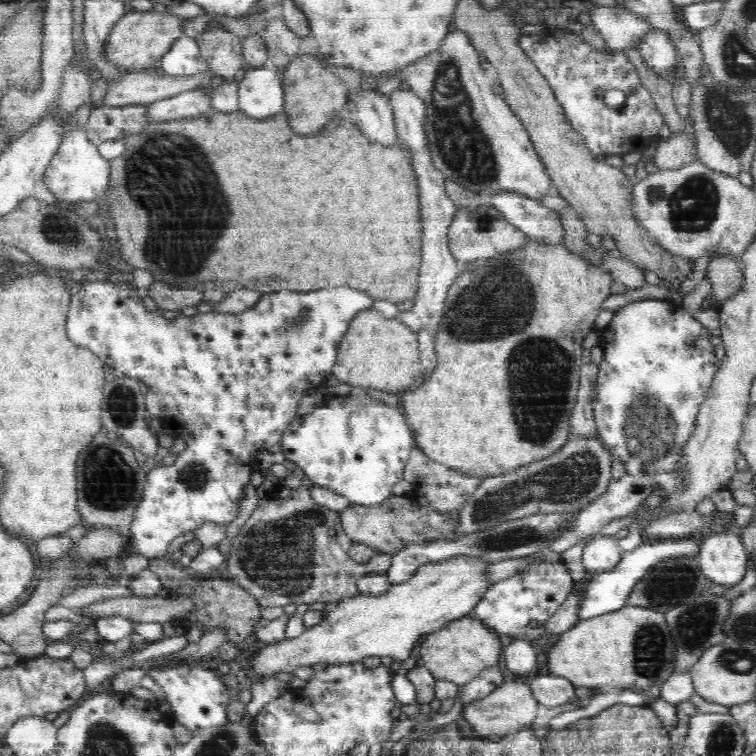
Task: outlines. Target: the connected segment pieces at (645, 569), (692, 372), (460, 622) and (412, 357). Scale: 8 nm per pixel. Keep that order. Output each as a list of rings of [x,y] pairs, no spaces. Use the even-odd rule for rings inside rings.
[[[656,540],[656,544],[642,544],[640,548],[632,552],[625,552],[622,560],[614,568],[597,573],[586,585],[578,609],[578,621],[620,610],[626,605],[629,594],[633,592],[637,582],[649,572],[656,562],[662,562],[672,556],[696,557],[696,552],[700,549],[700,542],[696,540],[668,540],[668,542]]]
[[[644,299],[629,303],[614,311],[614,316],[610,320],[610,326],[600,333],[601,345],[604,356],[599,364],[599,373],[597,376],[597,401],[593,406],[593,415],[597,426],[597,434],[600,441],[605,445],[615,458],[621,460],[626,470],[631,475],[652,475],[675,470],[675,466],[680,464],[684,456],[684,446],[692,438],[692,432],[697,422],[697,414],[703,399],[706,398],[706,392],[710,388],[714,374],[718,370],[721,362],[714,352],[714,342],[716,341],[694,316],[682,307],[682,304],[672,303],[669,300]]]
[[[471,615],[451,620],[441,630],[430,633],[420,646],[421,664],[436,680],[449,680],[462,686],[474,680],[486,666],[498,666],[502,655],[501,643],[494,632]]]
[[[366,309],[357,314],[349,324],[337,350],[337,361],[333,375],[339,382],[352,387],[375,388],[381,391],[400,394],[421,382],[416,378],[422,375],[421,356],[417,334],[399,319],[388,319],[376,309]]]

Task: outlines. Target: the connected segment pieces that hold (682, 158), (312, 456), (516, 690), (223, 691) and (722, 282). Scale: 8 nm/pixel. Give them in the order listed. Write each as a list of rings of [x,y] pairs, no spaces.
[[[686,130],[680,134],[674,134],[666,140],[659,141],[652,162],[658,171],[676,170],[699,160],[696,145],[694,135],[690,135]]]
[[[348,394],[330,397],[312,412],[290,421],[280,444],[285,460],[302,468],[314,485],[344,496],[351,505],[373,506],[392,497],[395,484],[403,480],[405,466],[412,452],[413,436],[413,429],[399,407],[392,408],[384,401],[369,396],[359,398]]]
[[[506,680],[495,687],[490,694],[474,699],[464,705],[463,717],[472,726],[475,736],[488,737],[490,734],[503,736],[518,731],[524,724],[534,722],[538,701],[532,694],[530,685],[514,680]]]
[[[170,666],[164,670],[150,670],[148,672],[164,692],[168,692],[168,702],[170,702],[171,714],[176,714],[178,723],[185,726],[192,733],[204,728],[214,728],[224,726],[229,718],[226,708],[230,701],[228,687],[220,684],[222,680],[204,668],[192,668],[192,666]]]
[[[734,256],[713,257],[707,266],[707,277],[713,289],[713,296],[709,300],[712,308],[718,308],[720,302],[724,302],[745,288],[741,265]]]

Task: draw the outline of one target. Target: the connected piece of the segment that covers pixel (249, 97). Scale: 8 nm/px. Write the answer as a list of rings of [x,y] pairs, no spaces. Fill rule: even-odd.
[[[271,65],[248,70],[237,85],[239,110],[247,118],[268,118],[284,112],[282,79]]]

